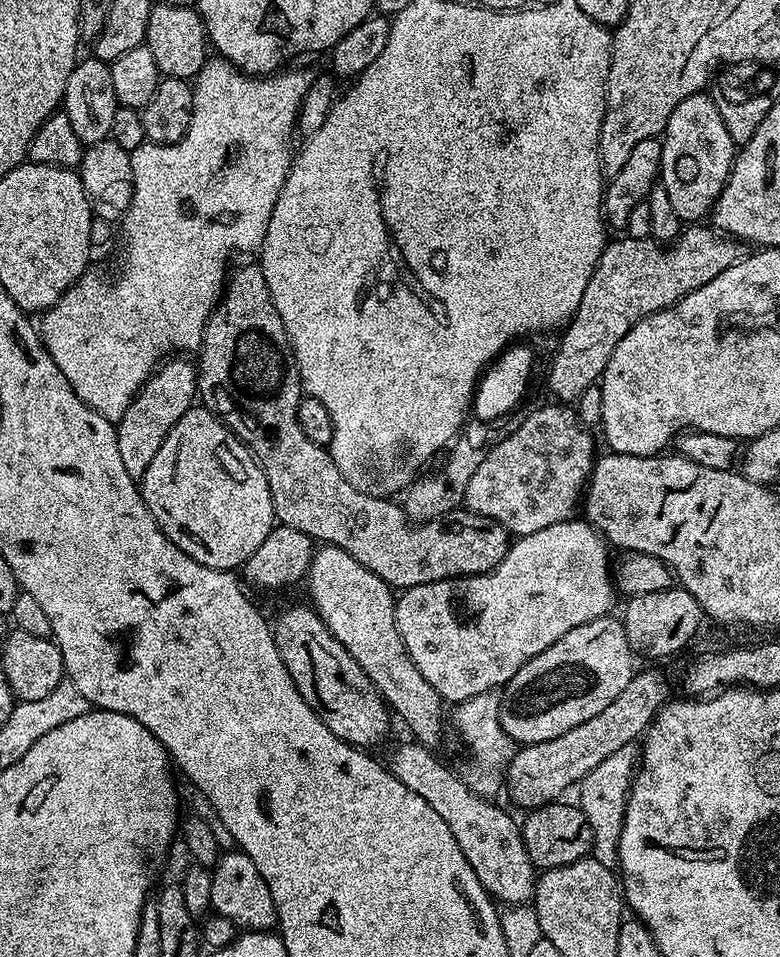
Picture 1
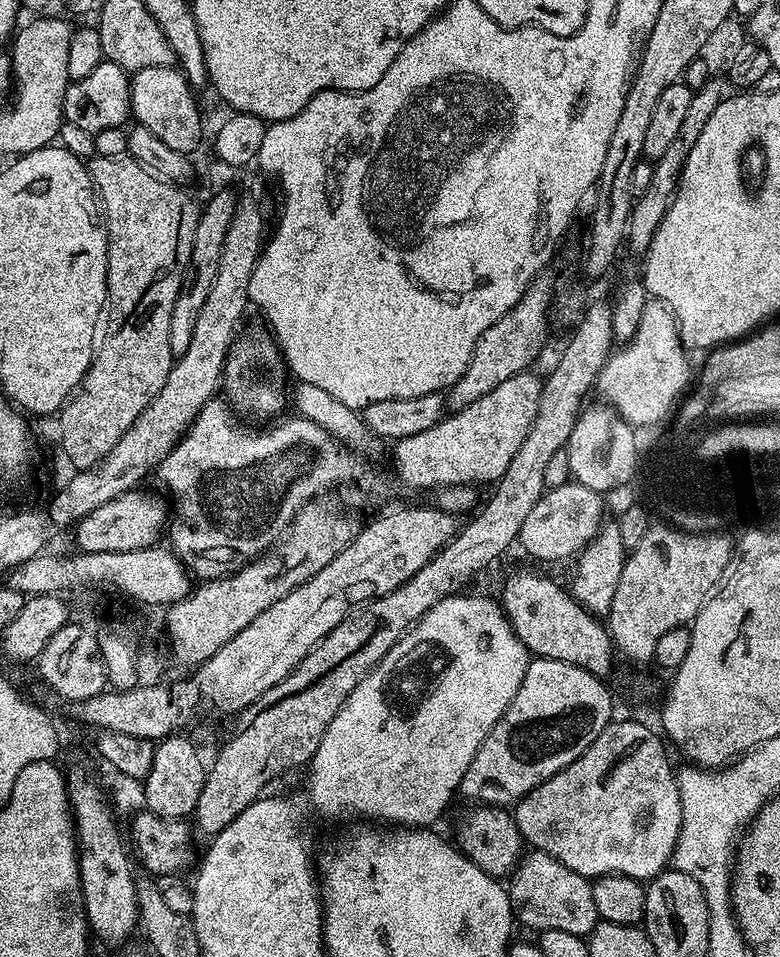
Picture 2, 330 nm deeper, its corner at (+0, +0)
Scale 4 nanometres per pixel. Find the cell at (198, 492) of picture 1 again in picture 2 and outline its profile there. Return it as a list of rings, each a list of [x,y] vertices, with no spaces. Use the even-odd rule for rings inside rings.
[[[138,491],[124,492],[110,502],[90,510],[90,514],[86,514],[75,525],[75,547],[82,552],[118,552],[142,550],[155,545],[165,531],[170,512],[164,509],[158,497]]]

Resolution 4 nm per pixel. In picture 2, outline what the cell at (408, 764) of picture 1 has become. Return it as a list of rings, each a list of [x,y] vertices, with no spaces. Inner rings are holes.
[[[525,851],[506,887],[515,919],[525,928],[567,930],[569,934],[587,937],[598,923],[589,877],[579,876],[545,852]]]

